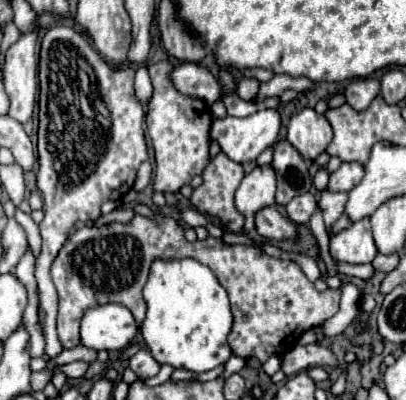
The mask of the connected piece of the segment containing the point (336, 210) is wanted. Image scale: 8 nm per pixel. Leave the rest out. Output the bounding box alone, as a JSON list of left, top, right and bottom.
[319,190,347,228]

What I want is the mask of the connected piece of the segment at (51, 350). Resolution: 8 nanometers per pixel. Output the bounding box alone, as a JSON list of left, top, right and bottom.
[35,26,147,358]

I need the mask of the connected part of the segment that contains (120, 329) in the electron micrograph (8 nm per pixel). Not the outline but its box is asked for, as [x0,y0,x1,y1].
[81,304,139,352]

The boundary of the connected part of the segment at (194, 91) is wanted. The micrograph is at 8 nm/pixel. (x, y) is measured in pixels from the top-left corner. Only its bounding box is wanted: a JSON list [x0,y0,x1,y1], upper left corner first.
[169,62,221,104]

